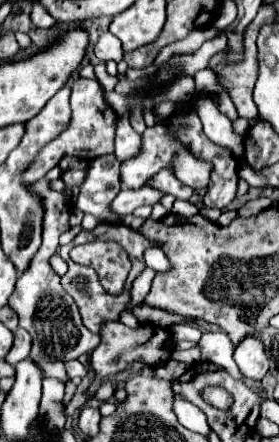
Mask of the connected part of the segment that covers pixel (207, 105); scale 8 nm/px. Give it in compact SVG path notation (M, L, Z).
M202 94L202 100L198 100L198 110L200 110L200 118L202 118L202 124L204 124L204 134L224 146L224 148L230 148L234 152L236 158L242 158L244 152L242 152L242 140L244 136L238 136L232 128L232 122L228 116L224 116L218 106L214 104L214 100L206 94Z

